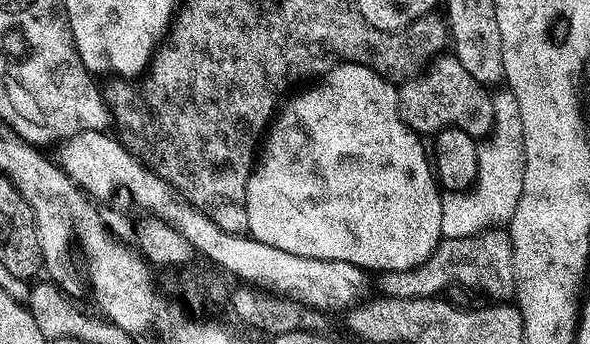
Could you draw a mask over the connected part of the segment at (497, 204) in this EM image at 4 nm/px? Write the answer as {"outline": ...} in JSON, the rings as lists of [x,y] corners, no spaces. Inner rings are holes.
{"outline":[[[511,95],[497,96],[494,104],[496,107],[496,124],[490,139],[490,142],[492,141],[492,153],[486,153],[481,158],[478,188],[459,198],[461,211],[472,213],[472,217],[464,217],[460,221],[461,229],[458,229],[458,233],[462,237],[469,237],[472,233],[481,232],[491,226],[493,222],[507,222],[514,215],[517,199],[522,195],[524,136],[522,135],[520,104]]]}

